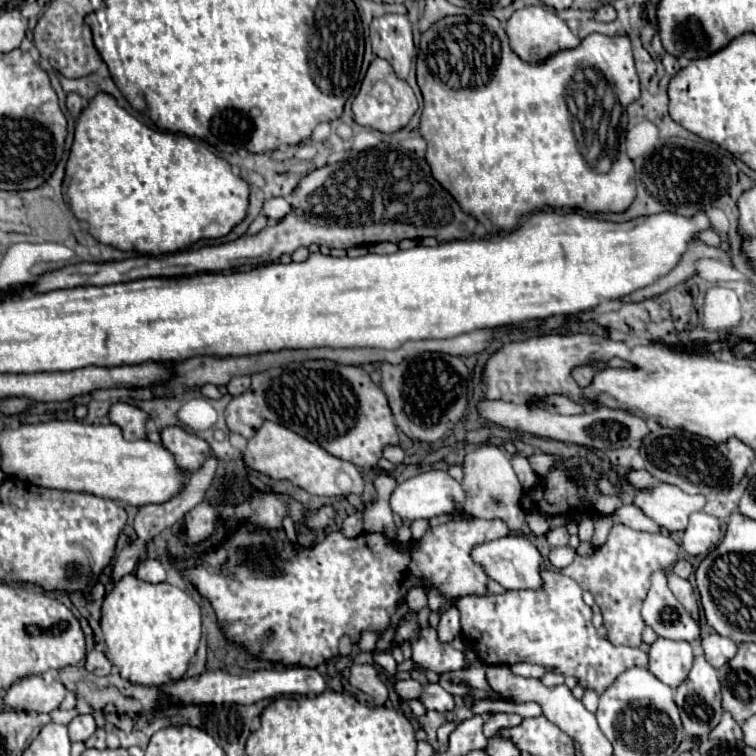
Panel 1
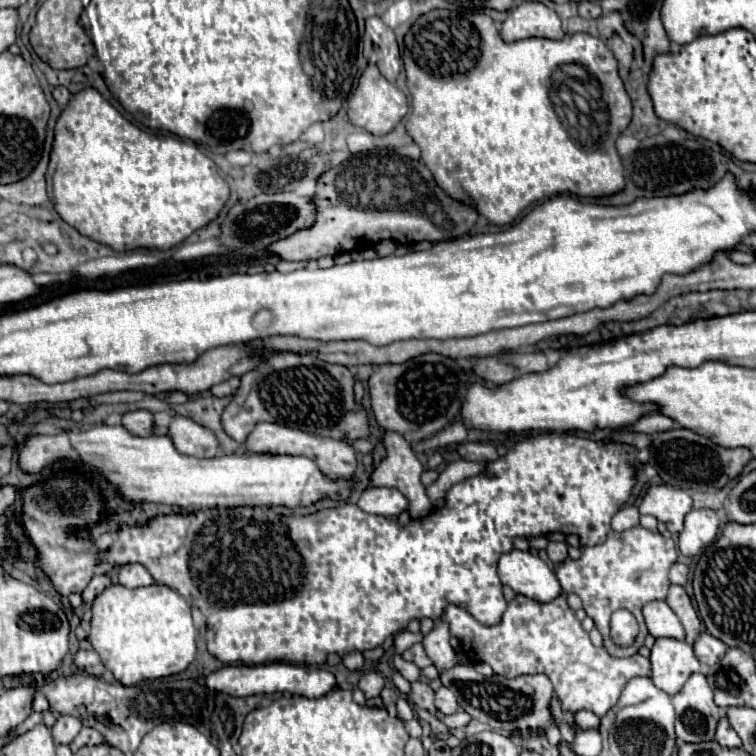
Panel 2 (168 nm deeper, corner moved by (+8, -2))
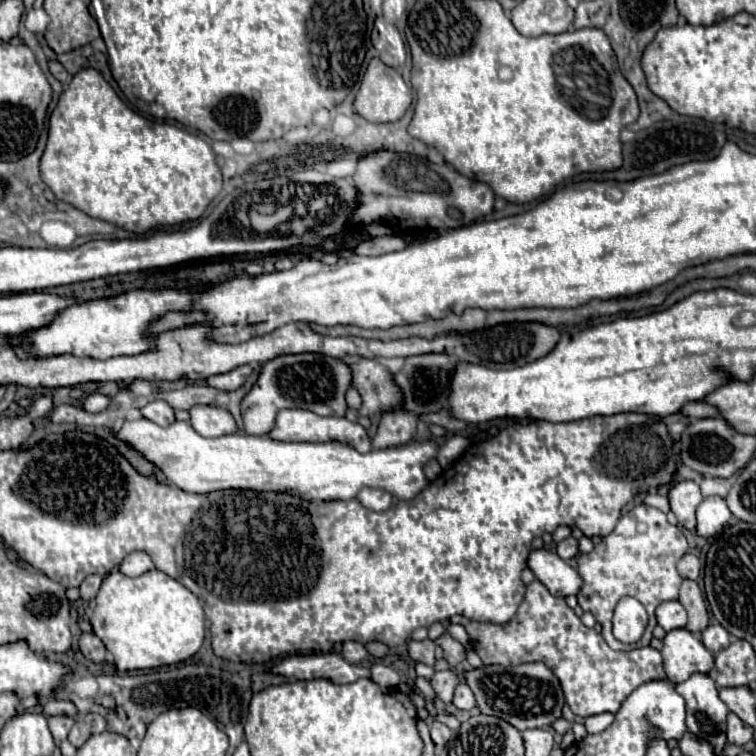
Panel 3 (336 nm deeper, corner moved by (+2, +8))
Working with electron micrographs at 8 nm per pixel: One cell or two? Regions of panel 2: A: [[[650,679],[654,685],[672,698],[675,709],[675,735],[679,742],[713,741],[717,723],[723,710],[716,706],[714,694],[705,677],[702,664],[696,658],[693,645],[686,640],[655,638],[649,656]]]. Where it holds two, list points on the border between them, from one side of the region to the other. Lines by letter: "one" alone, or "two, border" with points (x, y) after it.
A: two, border (702, 671), (696, 671), (671, 696)

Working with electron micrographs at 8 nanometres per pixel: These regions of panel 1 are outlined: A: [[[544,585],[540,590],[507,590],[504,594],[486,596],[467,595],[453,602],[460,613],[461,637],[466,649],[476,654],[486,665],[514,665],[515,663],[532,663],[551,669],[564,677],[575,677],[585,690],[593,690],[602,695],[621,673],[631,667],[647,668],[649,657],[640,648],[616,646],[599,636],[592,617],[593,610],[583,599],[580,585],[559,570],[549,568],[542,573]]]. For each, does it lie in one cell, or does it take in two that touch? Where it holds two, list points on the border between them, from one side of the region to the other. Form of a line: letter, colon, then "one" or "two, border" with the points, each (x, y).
A: one

